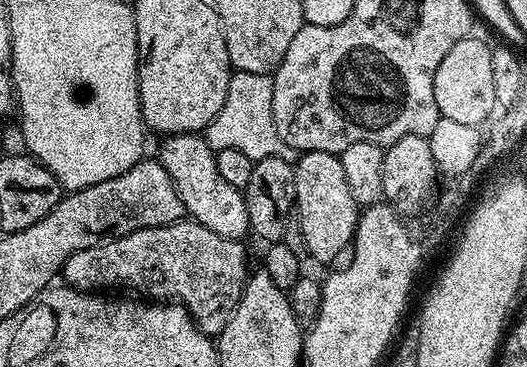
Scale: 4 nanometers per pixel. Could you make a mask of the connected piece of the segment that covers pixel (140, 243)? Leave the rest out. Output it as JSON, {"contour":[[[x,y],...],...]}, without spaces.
{"contour":[[[183,220],[173,222],[170,226],[157,226],[156,228],[144,228],[132,232],[128,236],[120,236],[114,238],[111,242],[102,242],[98,246],[92,248],[84,248],[80,252],[76,252],[71,256],[66,263],[63,264],[60,271],[61,277],[64,279],[65,285],[72,286],[76,290],[84,290],[87,292],[110,292],[113,286],[119,286],[119,291],[130,292],[126,290],[135,290],[135,295],[141,296],[146,300],[177,300],[181,305],[185,306],[187,312],[192,316],[192,320],[201,328],[205,334],[217,336],[222,333],[223,328],[228,324],[228,320],[232,316],[232,312],[236,308],[236,304],[240,300],[240,296],[246,287],[248,277],[248,269],[246,270],[246,250],[243,243],[236,239],[225,239],[224,236],[218,236],[216,232],[202,226],[200,223],[193,220]]]}

